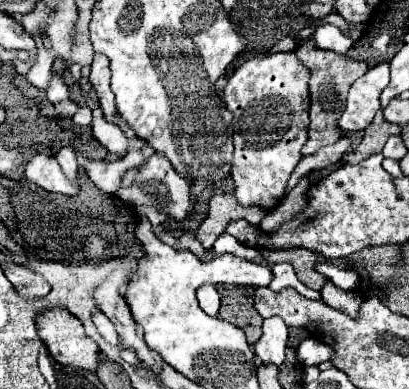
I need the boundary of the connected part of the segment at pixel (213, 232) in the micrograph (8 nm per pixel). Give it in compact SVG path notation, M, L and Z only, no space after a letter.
M220 194L210 198L210 212L208 218L200 224L200 228L194 232L194 236L200 240L200 244L210 250L216 242L216 238L226 230L226 226L234 220L246 220L250 226L258 226L260 220L268 212L264 208L246 208L238 204L234 194Z

